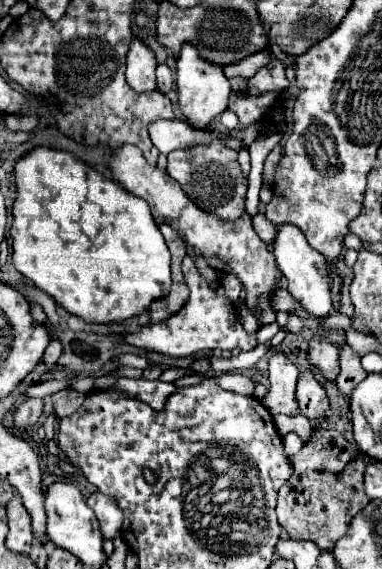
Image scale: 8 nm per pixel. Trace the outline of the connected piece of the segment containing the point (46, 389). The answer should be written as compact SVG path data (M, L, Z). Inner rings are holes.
M67 379L63 380L49 380L41 384L29 387L25 395L27 397L43 398L47 395L52 395L60 390L70 388L70 382Z

